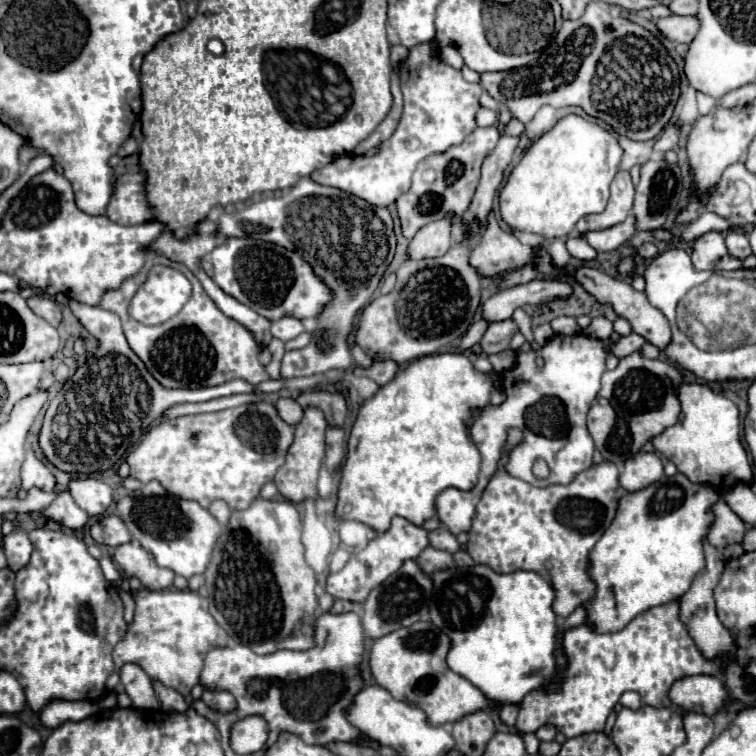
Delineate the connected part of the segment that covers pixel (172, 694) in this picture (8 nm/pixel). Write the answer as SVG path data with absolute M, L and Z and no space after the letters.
M158 680L152 682L152 686L154 686L156 696L160 698L162 710L166 710L166 712L186 712L186 710L188 710L188 704L186 704L186 700L184 700L182 694L178 694L178 692L172 690L172 688L166 688L166 686L160 684Z

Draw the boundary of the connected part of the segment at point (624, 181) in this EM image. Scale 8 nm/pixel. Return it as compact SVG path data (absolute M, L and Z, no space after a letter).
M618 172L612 186L610 186L610 200L608 206L602 214L592 214L584 216L578 224L576 230L580 236L590 230L606 230L614 224L620 224L626 220L626 216L632 212L632 200L634 200L634 186L630 180L630 172Z

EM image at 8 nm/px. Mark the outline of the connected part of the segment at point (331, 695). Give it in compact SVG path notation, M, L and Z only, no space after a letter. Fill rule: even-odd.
M328 612L318 616L316 620L316 646L312 650L278 650L268 656L258 656L244 644L238 644L234 648L214 648L206 654L204 668L200 672L200 684L208 690L226 690L234 694L238 708L234 714L230 714L226 724L234 724L236 720L242 720L246 716L262 716L270 726L266 746L272 746L280 732L292 732L300 736L306 744L324 746L330 742L350 742L358 746L378 748L378 742L364 738L362 732L354 728L346 718L346 712L354 702L354 696L364 686L364 680L360 676L362 654L364 632L360 616L356 612ZM284 690L310 690L310 696L314 694L314 702L310 702L308 712L300 710L302 716L292 716L282 702Z

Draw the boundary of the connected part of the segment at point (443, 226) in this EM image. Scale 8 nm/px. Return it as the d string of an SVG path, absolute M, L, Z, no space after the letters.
M438 220L422 230L412 238L408 246L410 260L424 260L424 258L438 258L450 250L450 220Z

